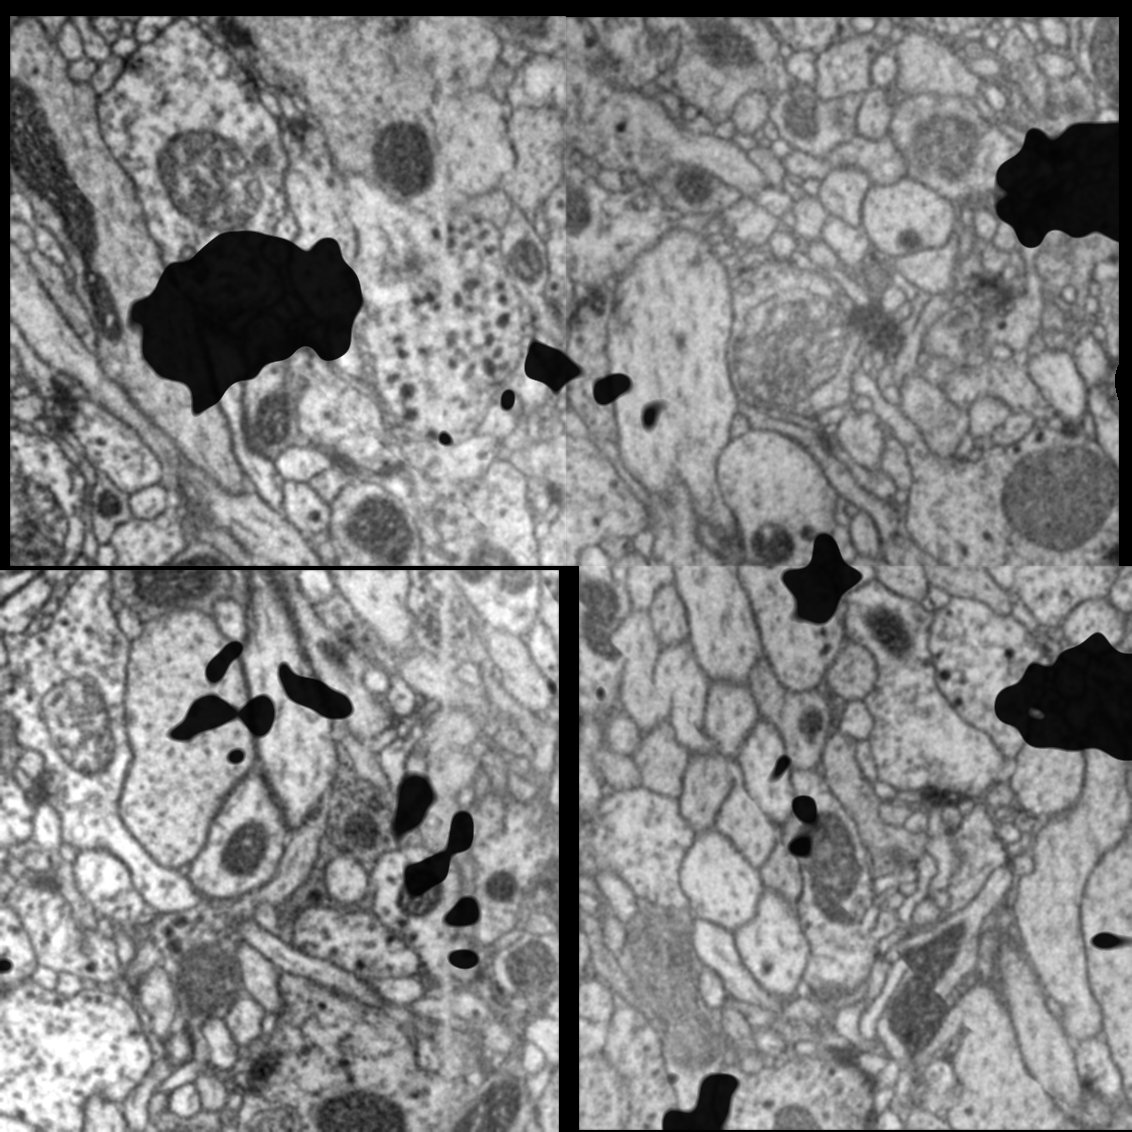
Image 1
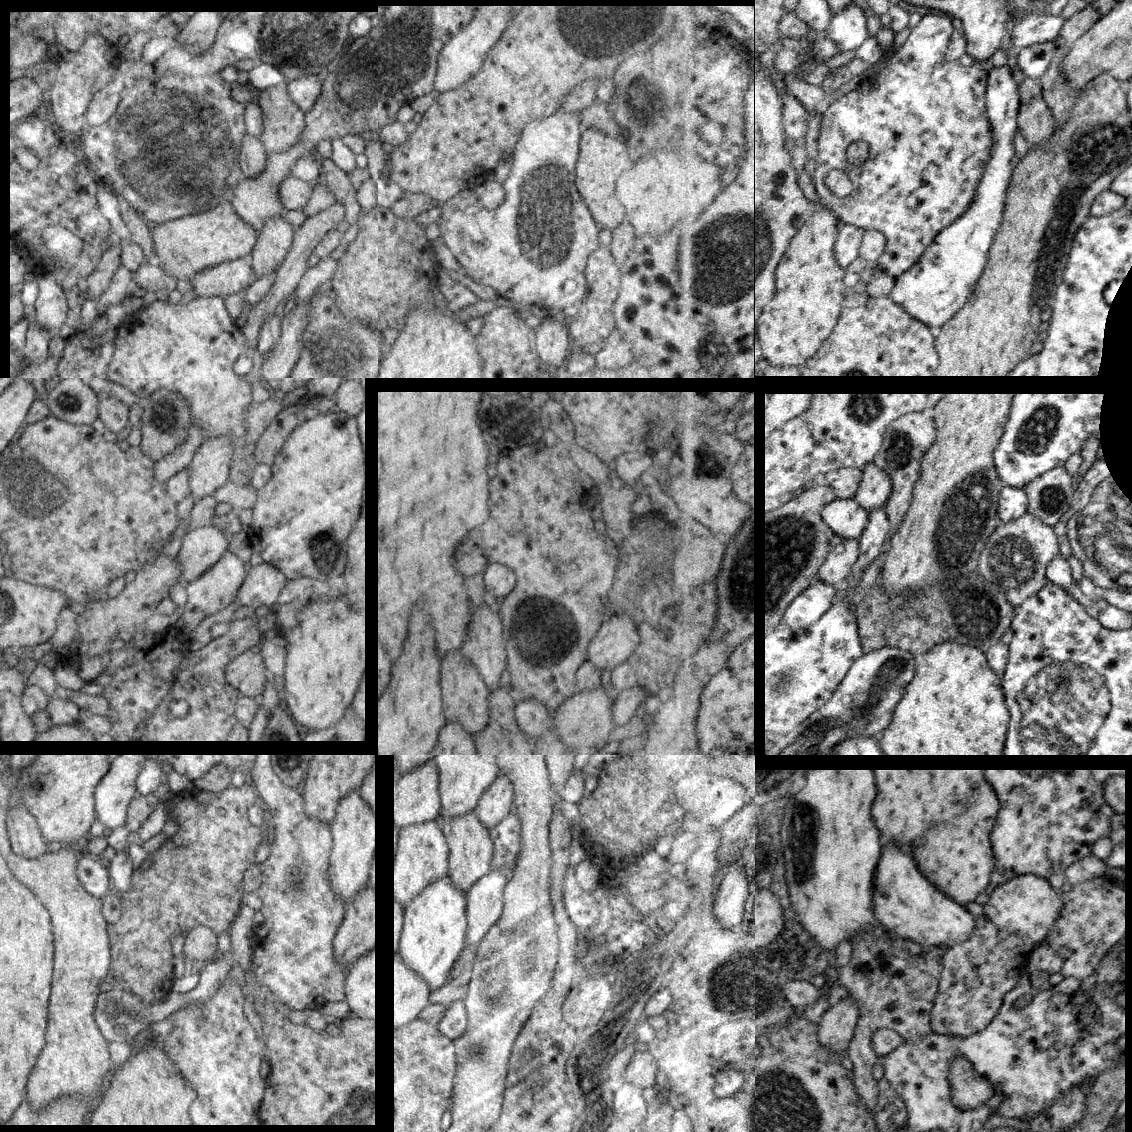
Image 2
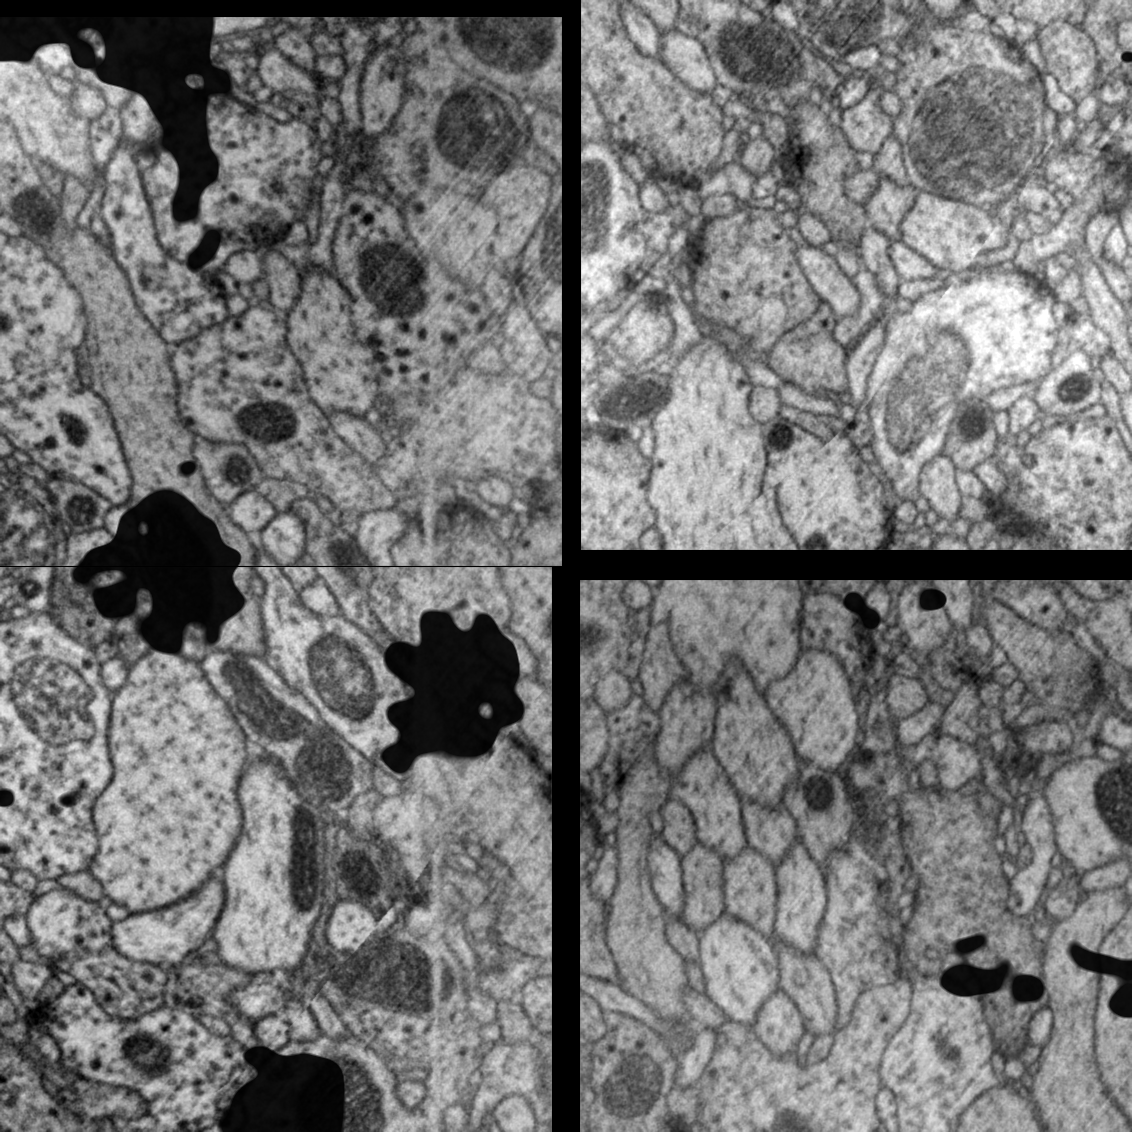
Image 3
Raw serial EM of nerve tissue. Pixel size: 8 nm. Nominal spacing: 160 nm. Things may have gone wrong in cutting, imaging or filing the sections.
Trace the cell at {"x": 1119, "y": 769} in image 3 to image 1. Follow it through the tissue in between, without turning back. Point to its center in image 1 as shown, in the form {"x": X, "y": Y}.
{"x": 1049, "y": 776}

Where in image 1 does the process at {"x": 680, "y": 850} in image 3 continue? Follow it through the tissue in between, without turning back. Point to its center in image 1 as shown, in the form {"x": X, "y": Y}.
{"x": 663, "y": 760}

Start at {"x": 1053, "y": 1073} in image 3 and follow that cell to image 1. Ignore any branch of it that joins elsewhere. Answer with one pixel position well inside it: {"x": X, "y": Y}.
{"x": 1048, "y": 915}

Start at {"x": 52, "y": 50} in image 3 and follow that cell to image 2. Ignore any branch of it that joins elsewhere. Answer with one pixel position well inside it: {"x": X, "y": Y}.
{"x": 1032, "y": 29}

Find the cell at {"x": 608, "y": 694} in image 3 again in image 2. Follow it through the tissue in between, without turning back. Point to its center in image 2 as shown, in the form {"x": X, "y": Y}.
{"x": 531, "y": 718}

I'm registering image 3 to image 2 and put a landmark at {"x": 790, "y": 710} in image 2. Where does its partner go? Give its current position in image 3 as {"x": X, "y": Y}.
{"x": 327, "y": 704}

